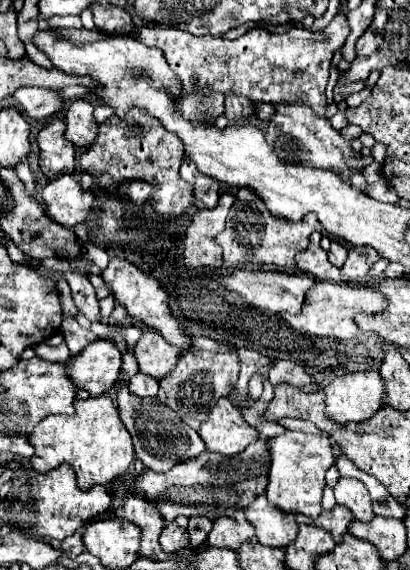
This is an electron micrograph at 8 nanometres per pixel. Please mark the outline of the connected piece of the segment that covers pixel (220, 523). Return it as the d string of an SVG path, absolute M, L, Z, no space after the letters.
M235 512L233 518L217 518L213 522L213 530L207 538L207 544L215 548L229 548L233 552L239 552L243 544L253 546L257 544L257 540L245 514Z

